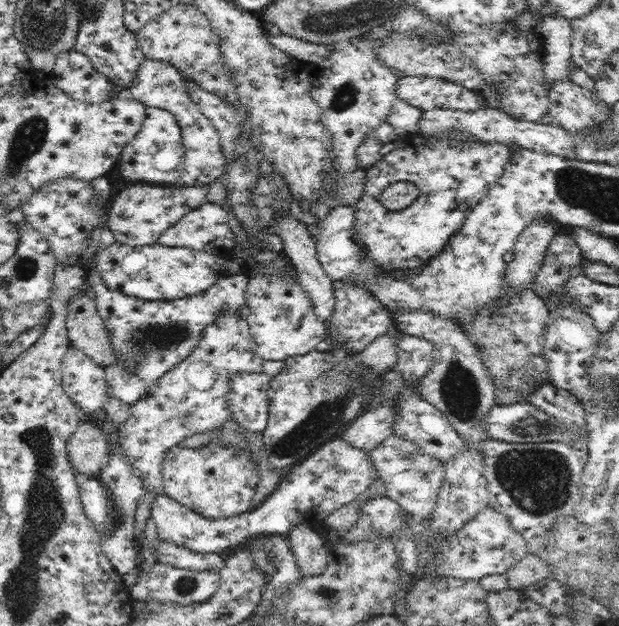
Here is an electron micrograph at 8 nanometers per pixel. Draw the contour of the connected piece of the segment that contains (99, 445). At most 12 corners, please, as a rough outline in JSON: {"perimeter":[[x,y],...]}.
{"perimeter":[[91,419],[69,437],[75,471],[99,474],[109,454],[105,434]]}

